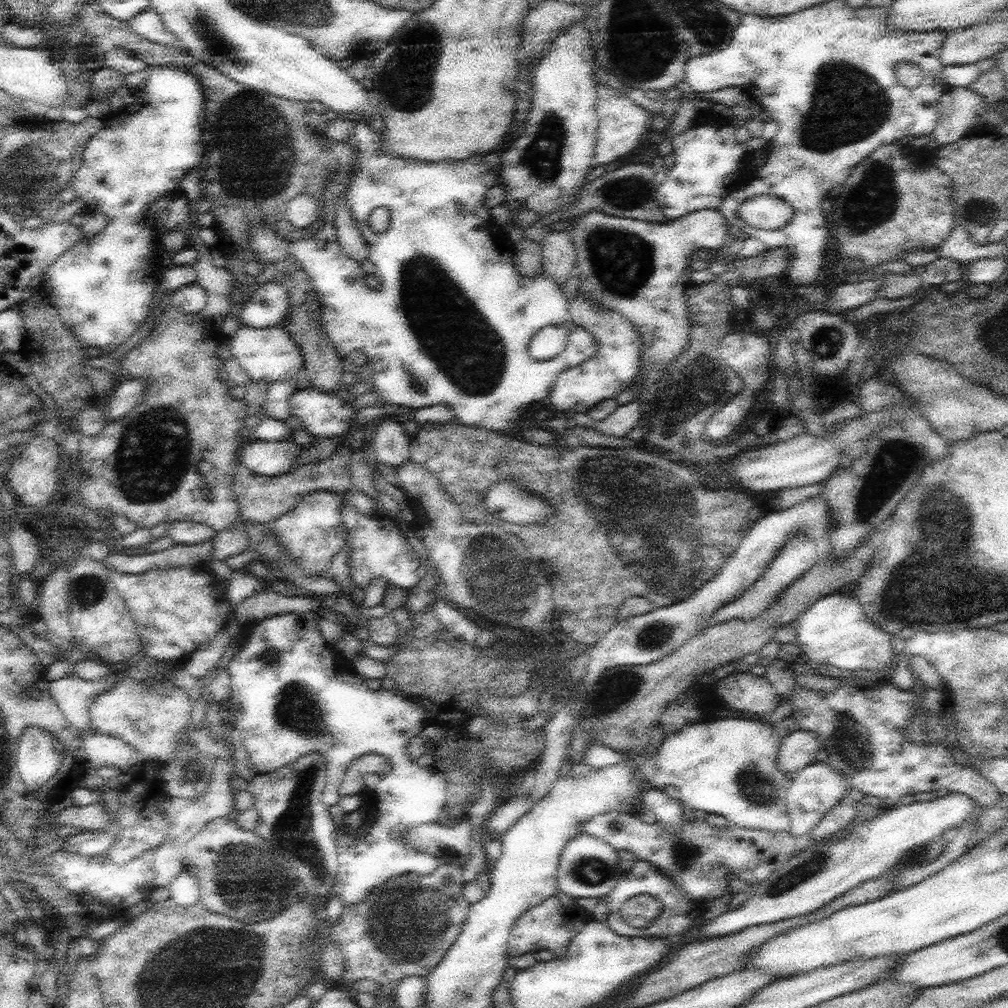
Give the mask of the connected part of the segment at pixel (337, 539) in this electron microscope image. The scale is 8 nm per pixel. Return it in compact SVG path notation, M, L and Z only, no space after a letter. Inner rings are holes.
M316 490L307 494L288 514L272 524L273 532L280 544L287 548L302 568L311 572L324 572L346 545L347 530L342 520L341 506L345 502L343 493L332 490Z

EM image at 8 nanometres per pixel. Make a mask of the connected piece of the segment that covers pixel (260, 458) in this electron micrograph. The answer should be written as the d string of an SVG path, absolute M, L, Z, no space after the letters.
M247 438L239 451L239 460L254 474L271 478L281 478L290 470L303 447L289 439L266 442Z

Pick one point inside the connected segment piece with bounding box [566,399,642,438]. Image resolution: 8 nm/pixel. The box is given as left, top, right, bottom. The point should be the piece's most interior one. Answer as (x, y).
(619, 423)

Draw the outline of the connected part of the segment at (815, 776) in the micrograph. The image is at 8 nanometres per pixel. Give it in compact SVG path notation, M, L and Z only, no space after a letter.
M814 762L792 776L790 788L786 794L786 808L791 821L791 833L801 841L810 836L814 827L822 818L840 804L844 794L849 791L850 785L838 770L830 768L826 763Z

